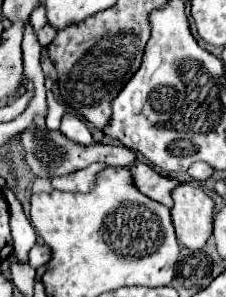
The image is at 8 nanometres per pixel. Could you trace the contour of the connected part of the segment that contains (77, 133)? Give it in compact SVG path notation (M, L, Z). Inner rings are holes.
M65 113L59 131L67 139L73 139L73 143L81 143L81 145L91 145L93 143L93 137L91 137L87 125L75 113Z

